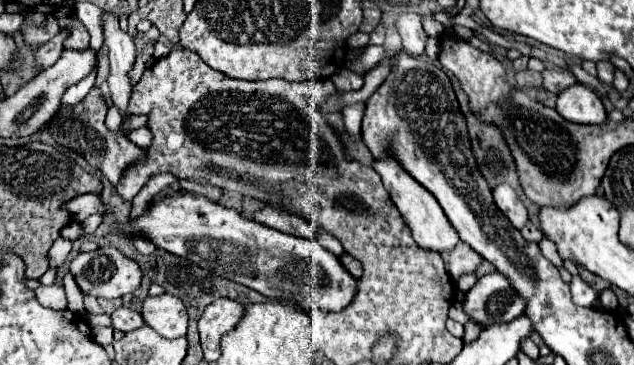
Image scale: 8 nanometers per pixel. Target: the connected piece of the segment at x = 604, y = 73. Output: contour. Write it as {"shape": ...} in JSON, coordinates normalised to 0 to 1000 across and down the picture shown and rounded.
{"shape":[[[943,170],[940,186],[943,186],[943,219],[962,236],[965,219],[968,219],[968,181],[965,181],[965,170]]]}

